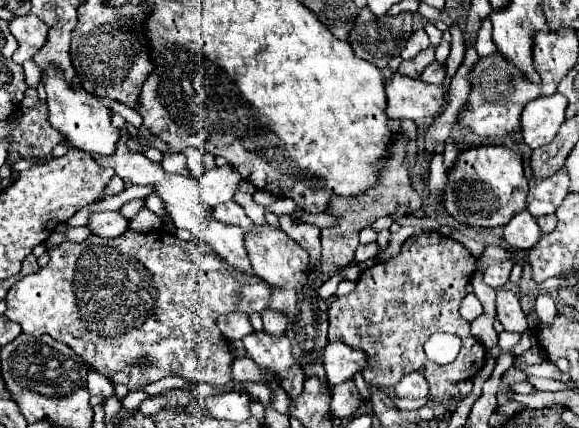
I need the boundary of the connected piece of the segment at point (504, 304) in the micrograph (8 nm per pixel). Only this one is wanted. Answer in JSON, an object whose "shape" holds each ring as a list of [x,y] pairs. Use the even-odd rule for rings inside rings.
{"shape":[[[502,288],[496,292],[496,312],[498,312],[498,320],[502,322],[506,332],[522,334],[524,330],[528,330],[526,314],[522,312],[520,300],[512,290]]]}

